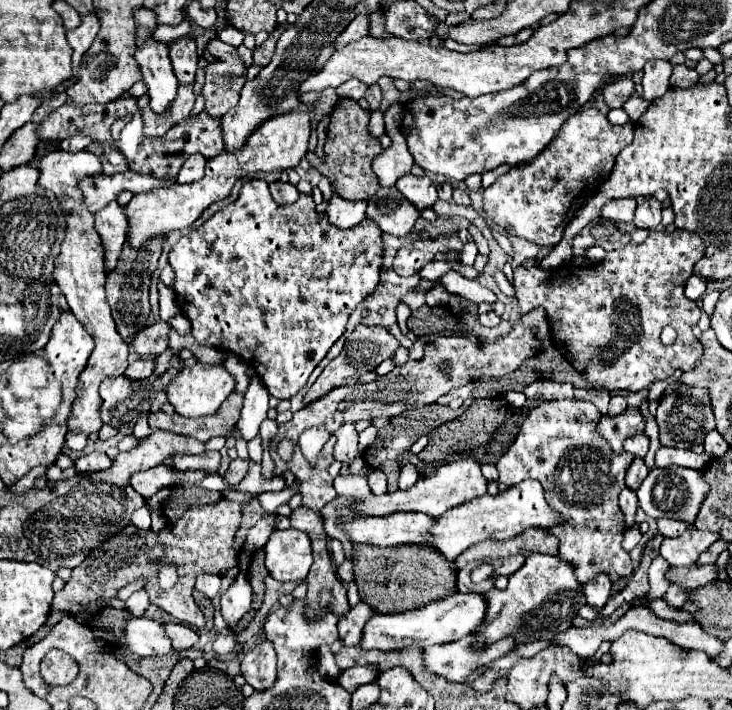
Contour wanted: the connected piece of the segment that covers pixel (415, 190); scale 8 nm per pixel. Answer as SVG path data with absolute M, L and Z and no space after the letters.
M408 174L408 176L404 176L404 178L398 180L396 188L398 188L418 210L430 208L430 206L434 206L434 202L438 200L436 186L434 186L434 182L432 182L428 176Z

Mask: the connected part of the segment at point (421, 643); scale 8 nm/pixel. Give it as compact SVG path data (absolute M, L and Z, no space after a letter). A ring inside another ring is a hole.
M454 592L442 600L430 602L410 612L400 612L400 614L374 612L372 618L368 618L368 622L364 624L362 640L358 646L362 646L364 650L382 650L382 652L404 650L410 646L426 650L428 646L434 644L448 644L462 640L476 626L480 626L484 614L486 614L486 600L482 594L460 594L460 592Z

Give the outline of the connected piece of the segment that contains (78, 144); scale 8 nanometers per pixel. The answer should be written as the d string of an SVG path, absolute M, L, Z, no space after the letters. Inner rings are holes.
M72 134L70 138L64 138L60 142L60 148L66 152L80 152L86 150L86 146L92 142L92 138L88 134Z

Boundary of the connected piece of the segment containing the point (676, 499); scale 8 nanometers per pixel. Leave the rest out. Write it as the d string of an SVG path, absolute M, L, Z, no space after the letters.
M670 466L670 468L654 468L642 486L636 490L638 494L638 504L640 508L652 516L652 518L672 518L680 522L690 522L694 524L698 510L702 506L702 498L706 498L706 486L704 480L704 470L692 470L692 468L682 468L682 466Z

